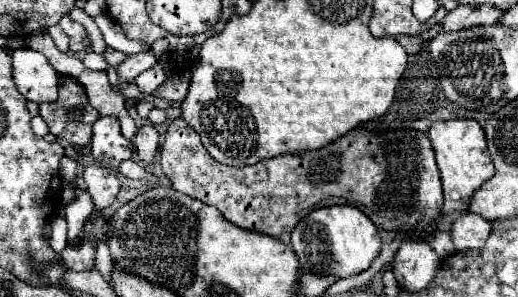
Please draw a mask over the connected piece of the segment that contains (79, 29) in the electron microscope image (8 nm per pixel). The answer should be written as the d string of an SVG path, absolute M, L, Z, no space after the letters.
M63 17L63 19L59 21L59 25L61 25L61 29L67 33L67 37L69 37L69 47L71 47L73 53L79 53L79 51L85 51L85 49L87 49L87 45L85 45L87 31L85 31L85 27L83 27L81 23L77 23L77 21L69 19L69 17Z

